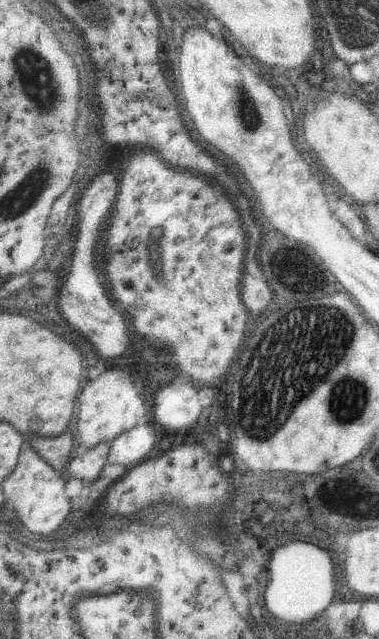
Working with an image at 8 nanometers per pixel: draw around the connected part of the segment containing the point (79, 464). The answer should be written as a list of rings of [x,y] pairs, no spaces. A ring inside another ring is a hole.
[[[101,443],[88,448],[83,456],[73,455],[67,468],[70,478],[97,480],[102,474],[103,466],[108,462],[109,449],[110,443]]]

